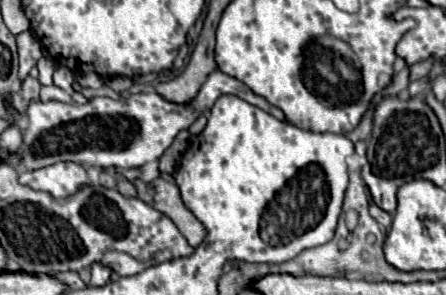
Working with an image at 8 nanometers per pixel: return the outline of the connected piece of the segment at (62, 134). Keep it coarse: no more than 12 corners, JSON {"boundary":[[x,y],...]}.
{"boundary":[[216,70],[188,104],[158,92],[32,102],[22,168],[158,160],[222,94],[288,122]]}

